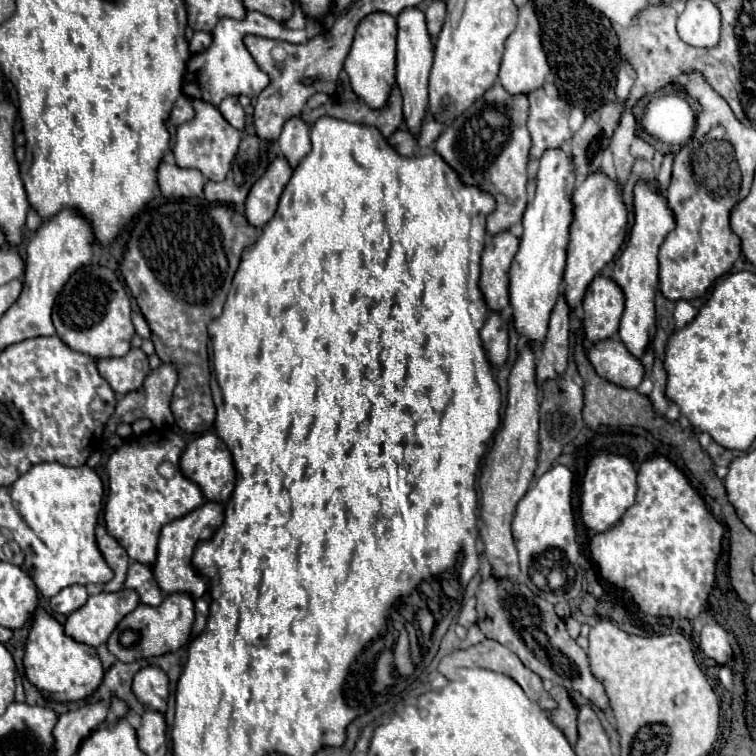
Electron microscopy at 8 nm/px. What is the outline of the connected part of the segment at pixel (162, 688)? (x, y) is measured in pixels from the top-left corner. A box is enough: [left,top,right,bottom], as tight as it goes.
[132,667,170,713]

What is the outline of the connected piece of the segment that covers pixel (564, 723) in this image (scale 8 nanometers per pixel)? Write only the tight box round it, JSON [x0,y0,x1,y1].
[550,685,578,745]

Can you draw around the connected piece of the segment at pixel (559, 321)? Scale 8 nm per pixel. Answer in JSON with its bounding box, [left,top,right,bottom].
[536,293,570,381]

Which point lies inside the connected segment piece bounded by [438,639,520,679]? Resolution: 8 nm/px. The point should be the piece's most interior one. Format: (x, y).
(489, 654)

